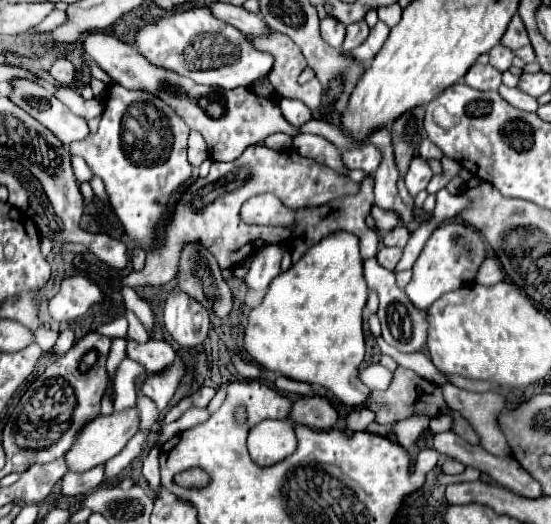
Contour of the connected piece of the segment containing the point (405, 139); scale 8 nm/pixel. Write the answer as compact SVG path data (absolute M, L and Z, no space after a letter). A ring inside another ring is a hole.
M417 106L409 114L403 114L401 118L397 118L397 122L391 124L393 154L401 176L407 174L411 160L417 156L423 132L423 116L425 116L425 106Z

